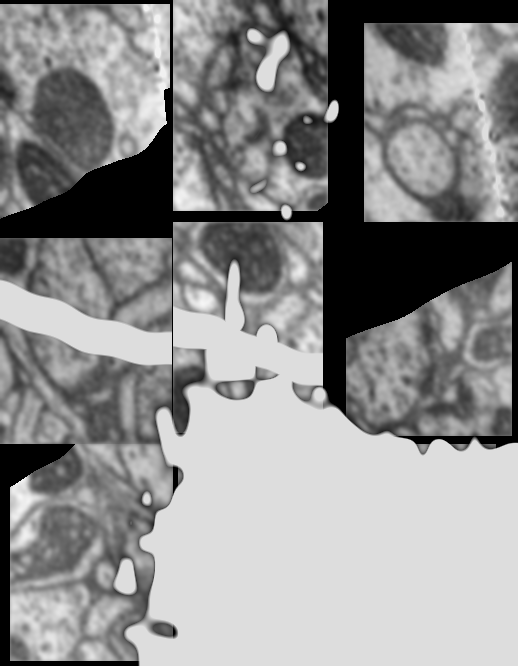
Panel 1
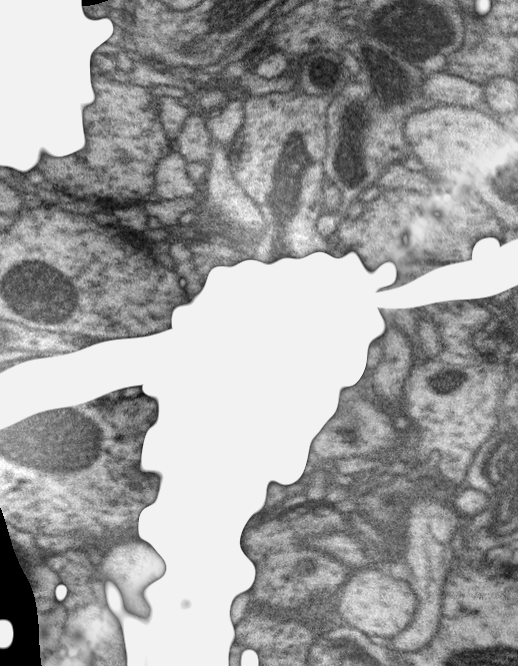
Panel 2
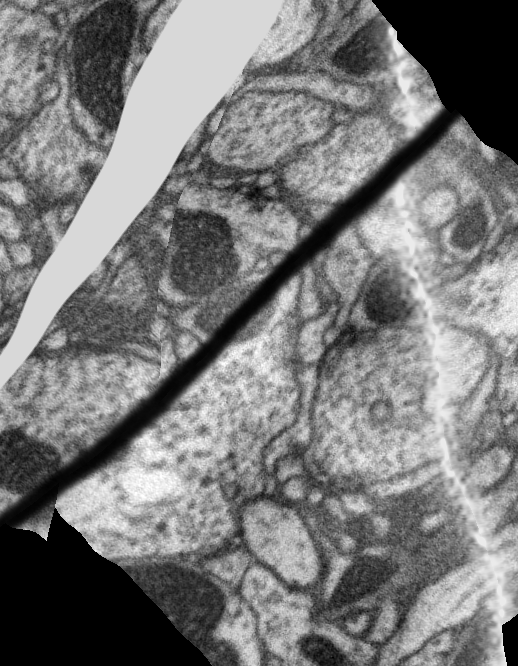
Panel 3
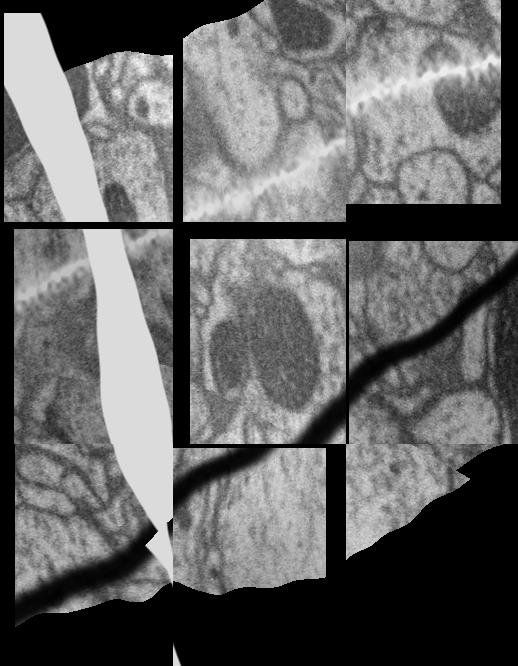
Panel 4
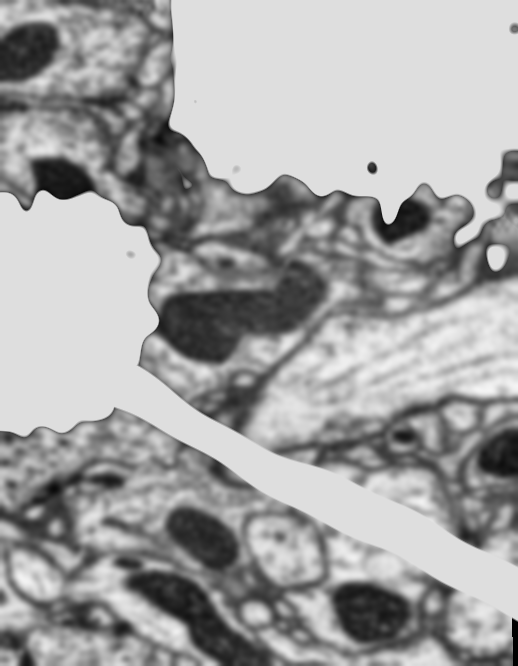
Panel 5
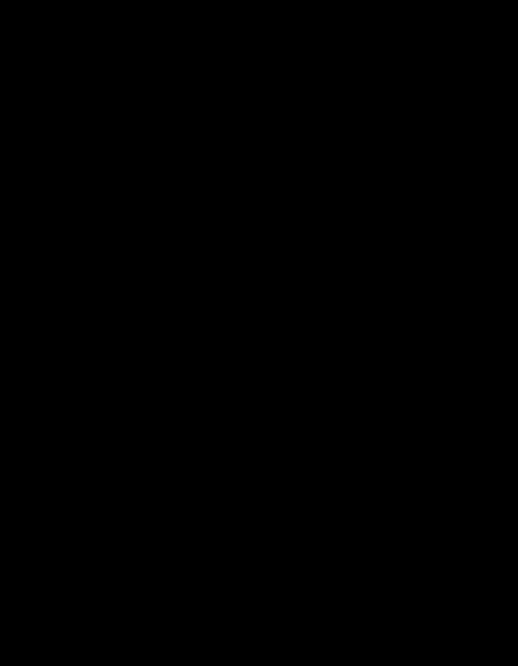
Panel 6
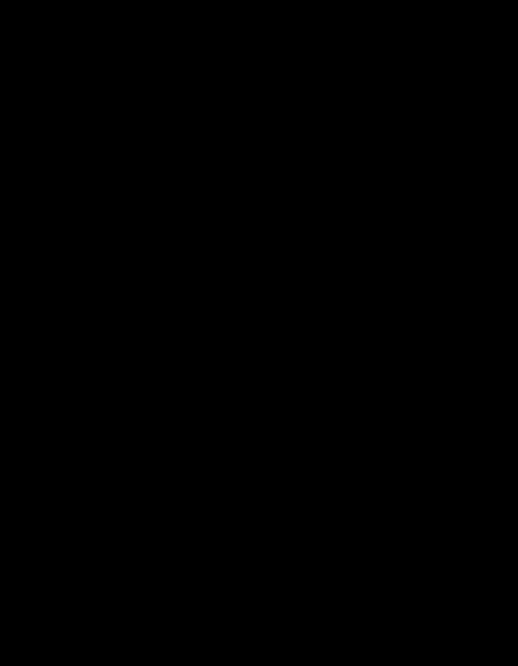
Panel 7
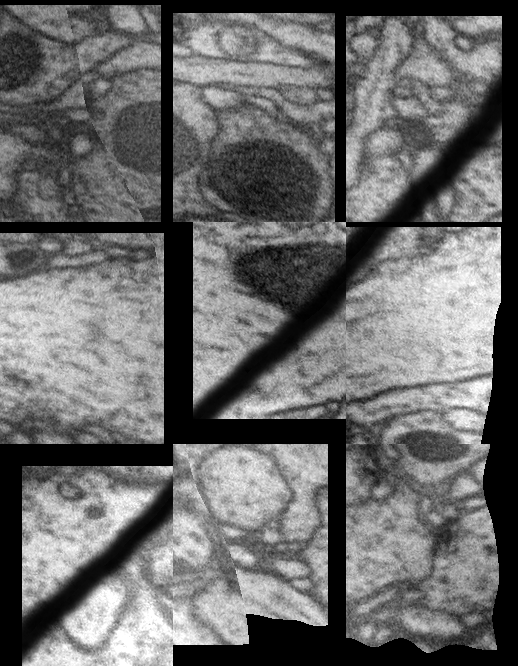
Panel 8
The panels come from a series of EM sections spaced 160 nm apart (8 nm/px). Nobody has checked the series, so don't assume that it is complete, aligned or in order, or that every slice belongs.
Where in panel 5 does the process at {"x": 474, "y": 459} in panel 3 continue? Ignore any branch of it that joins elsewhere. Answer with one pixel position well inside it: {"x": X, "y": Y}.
{"x": 253, "y": 613}

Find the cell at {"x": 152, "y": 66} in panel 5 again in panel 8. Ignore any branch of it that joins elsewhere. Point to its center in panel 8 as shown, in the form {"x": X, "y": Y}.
{"x": 124, "y": 17}

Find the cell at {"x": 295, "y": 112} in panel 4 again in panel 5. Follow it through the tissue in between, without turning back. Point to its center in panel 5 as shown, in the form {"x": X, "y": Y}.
{"x": 460, "y": 417}

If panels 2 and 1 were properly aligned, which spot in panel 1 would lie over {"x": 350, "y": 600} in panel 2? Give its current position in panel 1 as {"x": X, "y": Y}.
{"x": 440, "y": 186}

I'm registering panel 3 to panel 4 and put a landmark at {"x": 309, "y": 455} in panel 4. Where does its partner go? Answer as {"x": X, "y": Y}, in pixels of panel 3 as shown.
{"x": 164, "y": 450}

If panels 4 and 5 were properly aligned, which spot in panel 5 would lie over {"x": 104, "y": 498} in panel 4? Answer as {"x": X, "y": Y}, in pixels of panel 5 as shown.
{"x": 143, "y": 121}

